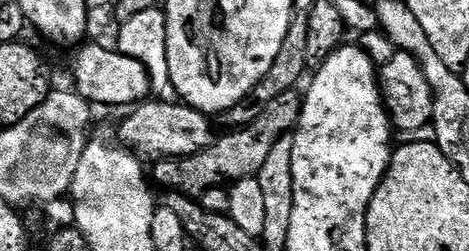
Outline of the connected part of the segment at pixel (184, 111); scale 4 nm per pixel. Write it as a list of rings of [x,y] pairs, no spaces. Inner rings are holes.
[[[145,101],[135,109],[129,110],[128,115],[124,119],[124,124],[120,127],[120,139],[124,150],[131,151],[137,159],[141,161],[159,161],[161,159],[185,159],[199,151],[205,151],[209,145],[218,137],[218,131],[212,128],[212,123],[205,112],[188,106],[183,101],[175,101],[176,103],[152,103],[153,101]]]

